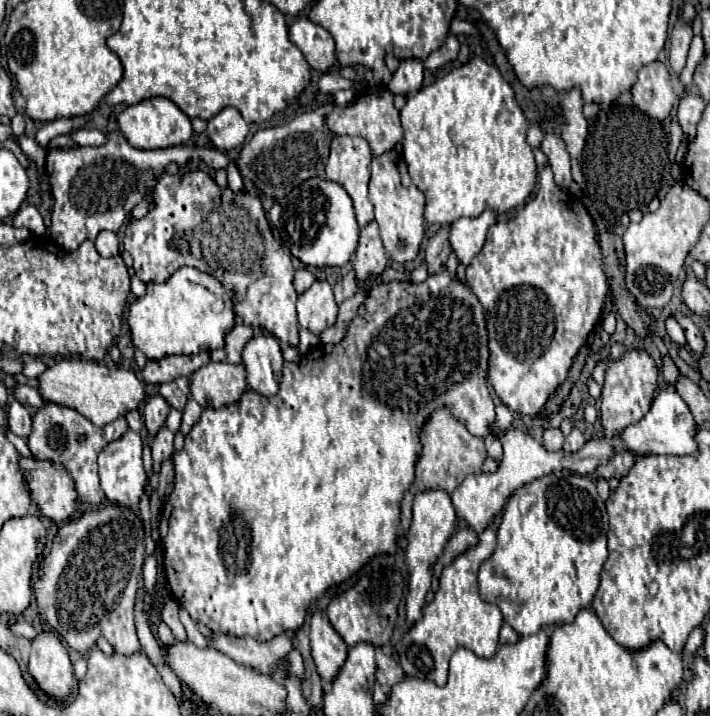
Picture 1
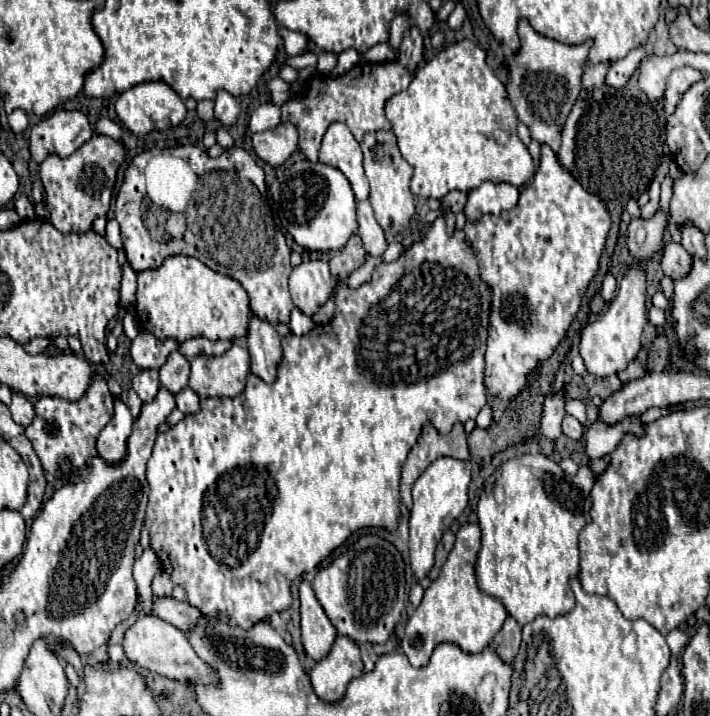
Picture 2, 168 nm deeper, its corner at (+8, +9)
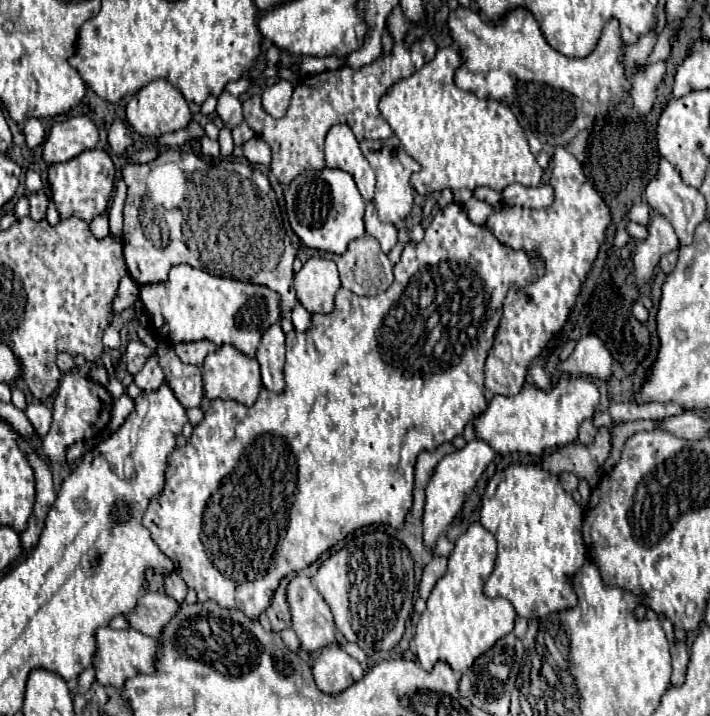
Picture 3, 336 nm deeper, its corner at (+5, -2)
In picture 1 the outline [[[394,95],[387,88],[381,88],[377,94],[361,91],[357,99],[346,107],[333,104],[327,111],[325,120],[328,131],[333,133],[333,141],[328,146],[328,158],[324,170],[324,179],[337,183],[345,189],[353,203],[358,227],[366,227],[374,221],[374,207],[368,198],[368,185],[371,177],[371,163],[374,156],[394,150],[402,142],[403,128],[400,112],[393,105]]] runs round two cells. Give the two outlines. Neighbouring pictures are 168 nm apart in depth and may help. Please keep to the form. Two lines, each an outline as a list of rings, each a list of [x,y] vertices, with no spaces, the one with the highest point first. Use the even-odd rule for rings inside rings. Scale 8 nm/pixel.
[[[381,88],[377,94],[361,91],[357,99],[346,107],[333,104],[332,109],[327,111],[325,120],[328,131],[335,136],[359,136],[365,138],[371,147],[374,156],[382,155],[387,151],[394,150],[397,143],[402,142],[403,128],[400,123],[400,112],[393,105],[394,95],[387,88]]]
[[[335,136],[328,146],[328,158],[324,170],[324,179],[337,183],[345,189],[353,203],[358,227],[366,227],[374,221],[374,207],[368,198],[368,185],[371,177],[371,163],[374,159],[368,141],[359,136]]]

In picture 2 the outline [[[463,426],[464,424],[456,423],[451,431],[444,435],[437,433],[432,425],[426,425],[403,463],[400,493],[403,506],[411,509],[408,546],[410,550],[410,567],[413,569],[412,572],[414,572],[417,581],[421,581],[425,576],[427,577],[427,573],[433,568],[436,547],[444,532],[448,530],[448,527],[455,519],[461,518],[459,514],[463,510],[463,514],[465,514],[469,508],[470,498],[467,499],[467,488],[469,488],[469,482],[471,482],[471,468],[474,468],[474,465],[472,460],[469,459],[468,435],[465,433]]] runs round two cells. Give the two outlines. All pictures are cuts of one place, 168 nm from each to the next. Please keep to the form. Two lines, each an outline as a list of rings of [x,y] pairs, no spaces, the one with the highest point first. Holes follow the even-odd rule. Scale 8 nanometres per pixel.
[[[456,423],[451,431],[445,435],[437,433],[432,425],[424,427],[421,436],[411,448],[406,461],[403,463],[400,493],[404,507],[412,509],[413,483],[431,462],[434,462],[440,456],[451,456],[451,458],[458,458],[459,460],[470,458],[467,446],[468,435],[463,426],[464,424]]]
[[[440,456],[427,466],[412,487],[412,509],[409,517],[409,550],[410,567],[417,581],[427,577],[433,568],[437,544],[444,532],[455,521],[461,518],[461,512],[467,512],[470,498],[467,499],[467,488],[471,482],[472,460],[459,460],[451,456]]]

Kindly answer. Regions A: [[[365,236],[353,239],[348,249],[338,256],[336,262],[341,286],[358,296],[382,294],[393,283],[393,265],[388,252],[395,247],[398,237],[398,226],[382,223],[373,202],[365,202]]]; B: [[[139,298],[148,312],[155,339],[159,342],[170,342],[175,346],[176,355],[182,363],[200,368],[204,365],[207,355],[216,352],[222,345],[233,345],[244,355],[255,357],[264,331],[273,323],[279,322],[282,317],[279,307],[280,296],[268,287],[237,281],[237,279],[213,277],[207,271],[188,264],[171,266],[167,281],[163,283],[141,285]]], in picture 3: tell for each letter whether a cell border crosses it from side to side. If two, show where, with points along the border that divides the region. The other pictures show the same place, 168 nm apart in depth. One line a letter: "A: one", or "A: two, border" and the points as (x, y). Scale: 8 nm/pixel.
A: two, border (365, 234), (371, 235), (386, 254)
B: two, border (175, 346), (179, 342), (210, 340), (218, 348)

